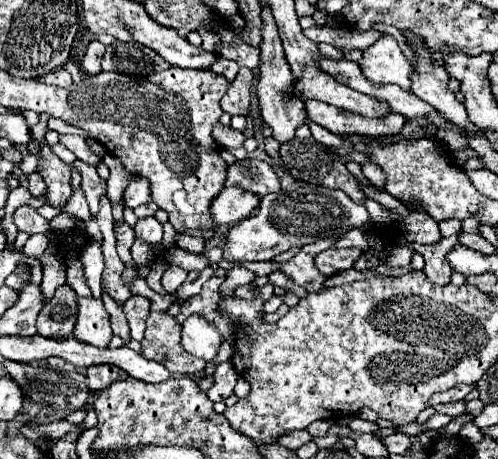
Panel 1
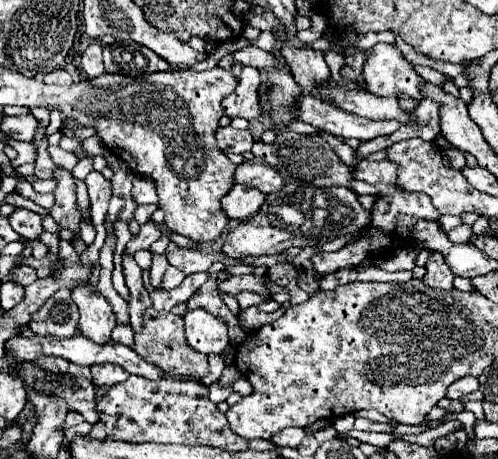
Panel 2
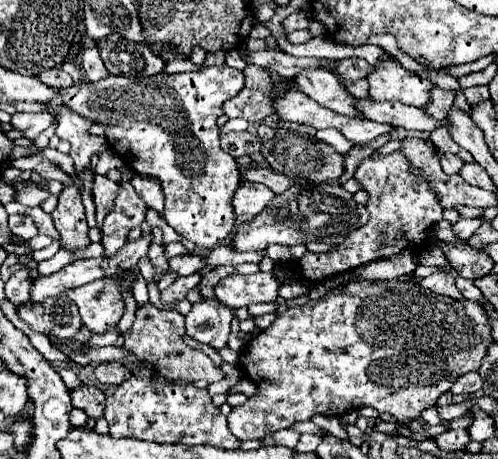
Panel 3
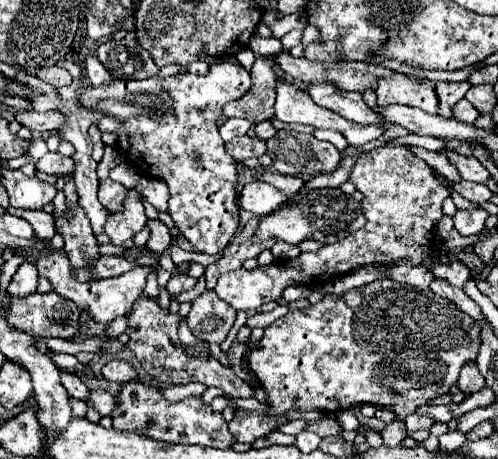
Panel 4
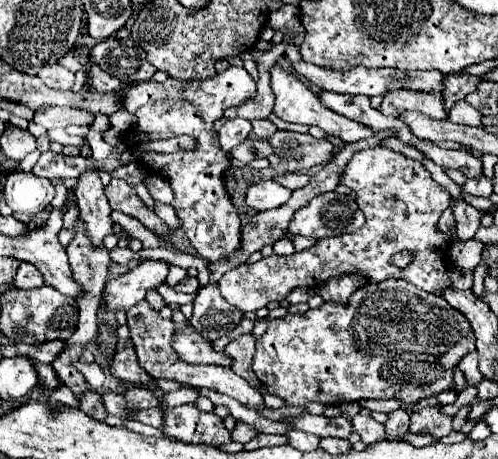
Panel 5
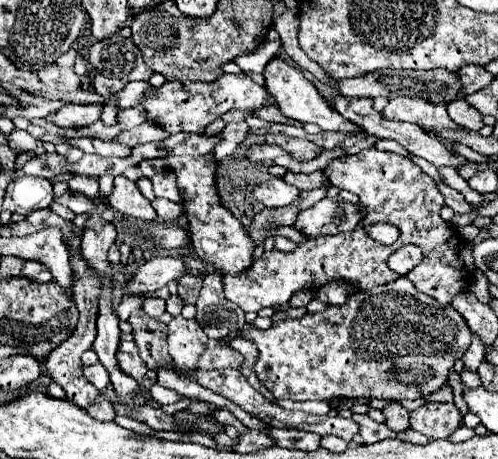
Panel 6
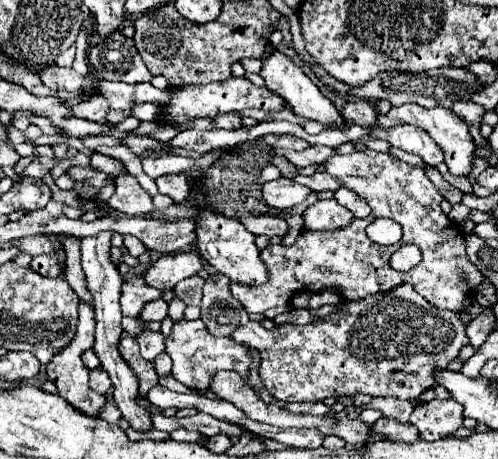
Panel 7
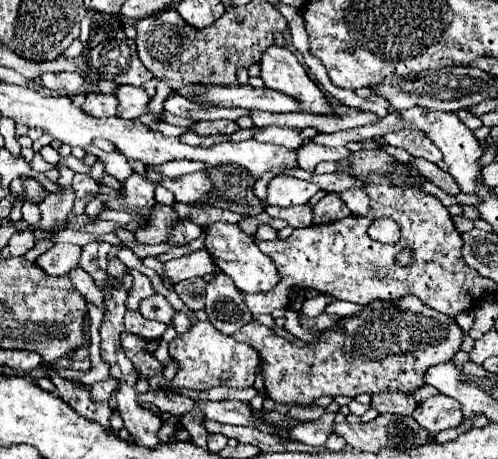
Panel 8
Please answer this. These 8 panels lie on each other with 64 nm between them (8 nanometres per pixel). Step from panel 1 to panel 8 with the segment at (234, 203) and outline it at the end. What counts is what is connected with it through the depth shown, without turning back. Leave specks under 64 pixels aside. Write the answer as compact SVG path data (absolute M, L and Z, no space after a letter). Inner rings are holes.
M278 174L268 182L268 204L270 206L296 206L296 204L306 204L320 188L316 184L306 182L306 180L296 180L284 174Z

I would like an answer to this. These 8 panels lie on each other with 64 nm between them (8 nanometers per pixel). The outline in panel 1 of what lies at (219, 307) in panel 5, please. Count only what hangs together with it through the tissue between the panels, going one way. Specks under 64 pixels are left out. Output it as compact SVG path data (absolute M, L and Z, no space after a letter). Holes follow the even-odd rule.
M190 316L182 324L182 340L180 346L206 362L210 362L222 344L222 336L210 326L202 316Z

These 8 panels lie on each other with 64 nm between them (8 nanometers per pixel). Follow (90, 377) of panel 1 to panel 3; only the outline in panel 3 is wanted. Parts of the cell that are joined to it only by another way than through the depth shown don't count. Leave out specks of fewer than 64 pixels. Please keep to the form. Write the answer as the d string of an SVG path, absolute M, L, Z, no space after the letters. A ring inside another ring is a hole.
M116 362L98 364L94 374L100 384L112 384L112 386L118 386L124 380L128 380L128 376L132 376L132 372L128 368L124 368L124 364L116 364Z

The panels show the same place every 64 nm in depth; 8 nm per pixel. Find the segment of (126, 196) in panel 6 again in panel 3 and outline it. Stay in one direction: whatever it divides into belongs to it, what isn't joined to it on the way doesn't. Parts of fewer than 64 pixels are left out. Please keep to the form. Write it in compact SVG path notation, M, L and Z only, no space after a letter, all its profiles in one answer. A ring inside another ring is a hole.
M94 174L94 184L92 184L92 198L96 204L96 228L102 232L104 216L112 210L114 198L118 194L118 184L108 180L106 176ZM154 228L152 232L154 232L154 242L152 242L152 246L150 246L148 256L150 256L150 262L152 262L152 266L154 266L154 282L158 284L160 278L164 276L164 272L168 270L168 260L166 260L166 256L164 256L164 248L162 248L162 230Z

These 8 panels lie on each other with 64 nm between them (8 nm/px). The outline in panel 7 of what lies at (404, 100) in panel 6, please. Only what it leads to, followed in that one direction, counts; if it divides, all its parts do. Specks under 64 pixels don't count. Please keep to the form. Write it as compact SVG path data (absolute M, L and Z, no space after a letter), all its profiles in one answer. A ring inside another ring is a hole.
M402 104L402 106L392 106L390 112L388 114L380 114L378 120L380 120L380 126L412 124L412 126L418 126L418 128L426 130L430 134L430 138L442 148L450 172L454 176L468 176L470 174L470 164L472 164L472 158L474 158L474 152L476 152L474 140L472 140L472 136L468 132L468 126L460 118L456 118L448 108L444 108L444 106L422 108L418 104Z

